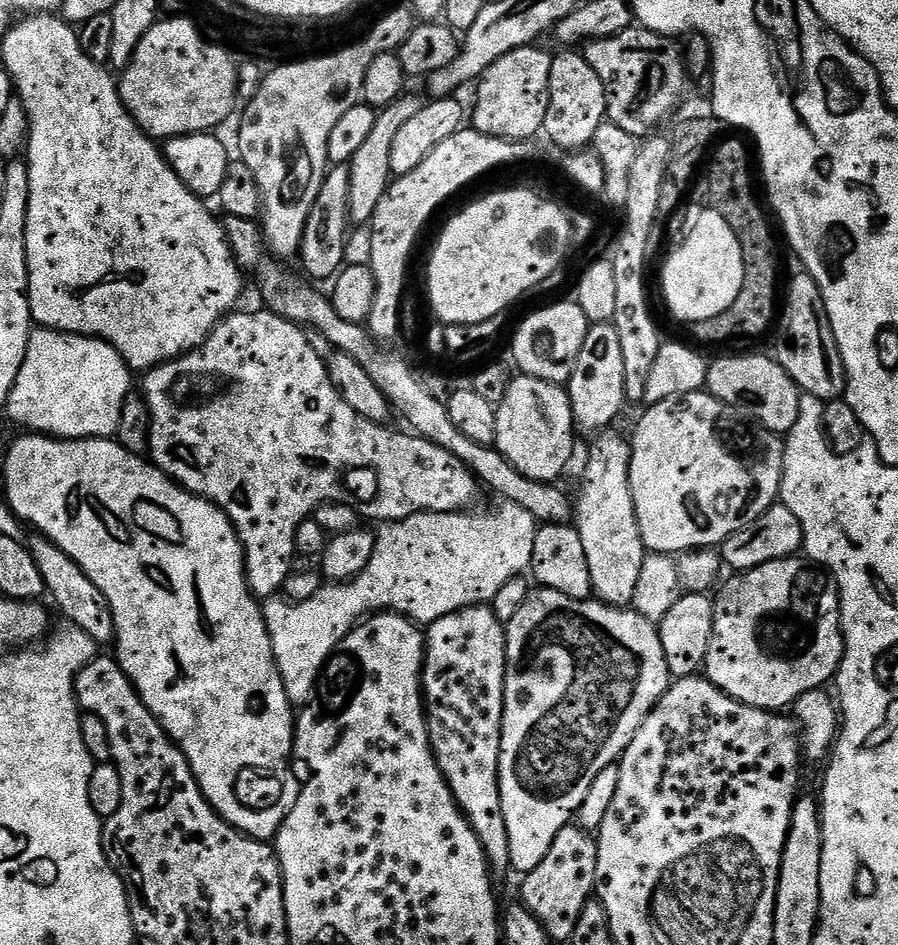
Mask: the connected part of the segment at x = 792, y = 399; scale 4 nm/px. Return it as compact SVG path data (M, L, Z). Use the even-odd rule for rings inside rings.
M724 356L708 365L707 391L733 409L741 408L767 432L786 434L798 420L798 402L802 395L796 383L771 356Z

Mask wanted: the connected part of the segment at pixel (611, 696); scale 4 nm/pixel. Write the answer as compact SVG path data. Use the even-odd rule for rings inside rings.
M533 587L529 591L526 602L514 614L514 618L506 621L506 678L504 679L504 717L500 731L500 797L502 798L502 814L506 818L506 834L510 834L510 865L517 868L520 874L527 874L546 858L546 850L554 846L554 838L558 838L558 830L569 827L582 806L582 798L594 786L594 778L606 770L606 766L616 764L624 751L630 746L634 734L642 726L642 722L652 712L652 707L664 697L664 691L670 686L666 654L662 654L660 630L642 614L631 607L613 608L610 604L601 604L595 598L575 600L566 598L566 594L558 594L558 590Z

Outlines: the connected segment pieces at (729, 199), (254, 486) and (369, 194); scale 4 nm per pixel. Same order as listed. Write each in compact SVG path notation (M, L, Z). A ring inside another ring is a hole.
M724 140L717 146L708 164L707 203L722 214L726 222L730 222L730 230L734 230L734 238L738 238L738 246L742 246L744 281L738 298L734 298L731 306L714 318L691 325L690 332L697 345L724 344L727 340L740 340L743 336L760 336L768 327L768 331L773 327L778 316L776 279L780 276L780 264L776 261L776 240L772 237L772 228L752 189L752 176L748 173L748 148L742 141Z
M261 310L261 312L233 311L231 314L219 320L216 328L203 342L192 352L186 352L177 360L167 360L165 364L159 364L156 368L147 369L144 380L144 396L148 399L148 448L152 451L151 463L161 468L170 479L182 485L187 492L193 492L195 496L201 496L203 500L209 500L217 504L219 508L230 518L230 522L236 531L236 537L244 548L244 573L248 579L248 588L257 598L275 596L283 589L288 577L293 575L292 560L297 559L296 535L298 526L302 526L304 520L313 515L308 508L308 488L314 488L314 482L328 482L334 480L334 472L342 468L344 464L352 462L352 500L350 507L359 513L366 521L380 520L379 522L391 522L393 520L405 520L419 512L463 512L471 509L476 500L476 488L478 481L472 472L454 454L442 450L442 446L434 446L426 438L404 432L391 432L384 424L375 424L362 414L358 414L338 394L338 390L328 377L328 365L325 357L320 357L320 352L314 345L308 344L309 333L301 325L292 320L282 318L278 314Z
M405 94L393 104L388 104L385 108L379 109L374 130L370 130L365 144L354 154L354 158L347 165L350 176L350 192L348 194L348 219L353 225L364 226L371 221L374 210L382 198L382 194L388 188L390 181L393 179L392 167L390 166L390 146L394 146L394 137L397 136L398 130L422 106L422 100L411 94Z

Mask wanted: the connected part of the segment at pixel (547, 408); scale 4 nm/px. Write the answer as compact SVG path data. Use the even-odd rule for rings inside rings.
M517 375L506 390L506 398L497 407L496 421L498 430L494 446L514 470L543 484L559 481L559 476L572 460L572 447L577 436L568 393L561 385L533 376Z

